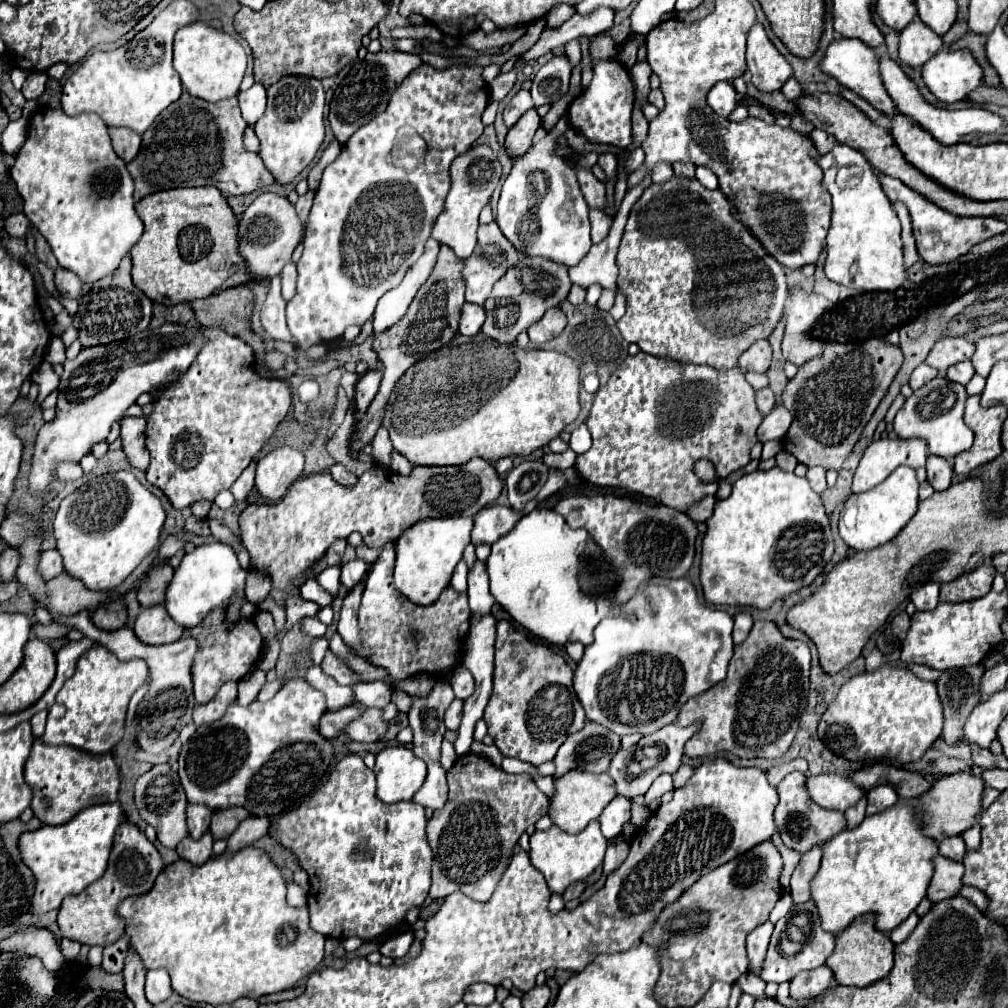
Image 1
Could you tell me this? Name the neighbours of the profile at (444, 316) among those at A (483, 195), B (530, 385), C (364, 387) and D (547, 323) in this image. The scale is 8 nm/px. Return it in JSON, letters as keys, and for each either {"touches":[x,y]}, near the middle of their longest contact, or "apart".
{"A":{"touches":[453,251]},"B":{"touches":[407,370]},"C":{"touches":[373,397]},"D":"apart"}

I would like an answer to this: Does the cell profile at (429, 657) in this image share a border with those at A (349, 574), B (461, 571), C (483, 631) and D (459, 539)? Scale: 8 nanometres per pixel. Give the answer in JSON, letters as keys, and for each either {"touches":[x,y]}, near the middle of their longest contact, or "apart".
{"A":{"touches":[366,574]},"B":{"touches":[456,590]},"C":{"touches":[464,640]},"D":{"touches":[404,594]}}

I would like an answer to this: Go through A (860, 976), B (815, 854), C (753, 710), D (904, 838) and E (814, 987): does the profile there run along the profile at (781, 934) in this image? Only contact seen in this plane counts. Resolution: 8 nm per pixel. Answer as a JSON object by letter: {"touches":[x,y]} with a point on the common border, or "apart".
{"A":{"touches":[833,950]},"B":{"touches":[802,902]},"C":"apart","D":{"touches":[821,919]},"E":{"touches":[804,970]}}

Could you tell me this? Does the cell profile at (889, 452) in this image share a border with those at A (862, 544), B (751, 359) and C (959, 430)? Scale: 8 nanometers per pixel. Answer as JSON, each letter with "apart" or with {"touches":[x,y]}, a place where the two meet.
{"A":{"touches":[884,478]},"B":"apart","C":{"touches":[919,438]}}

